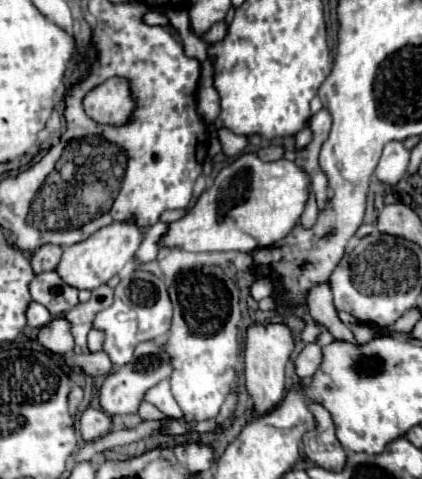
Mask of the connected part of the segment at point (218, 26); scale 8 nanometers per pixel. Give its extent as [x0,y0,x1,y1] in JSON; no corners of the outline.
[201,23,227,45]

